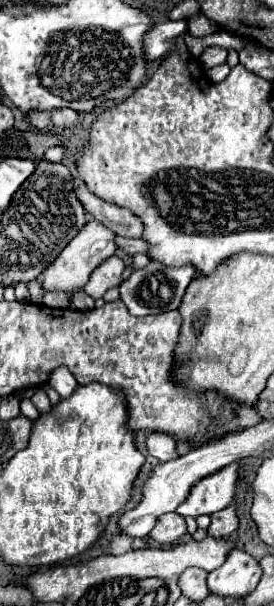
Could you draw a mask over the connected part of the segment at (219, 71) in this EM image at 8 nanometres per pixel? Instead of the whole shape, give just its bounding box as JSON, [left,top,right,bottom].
[207,64,231,82]

